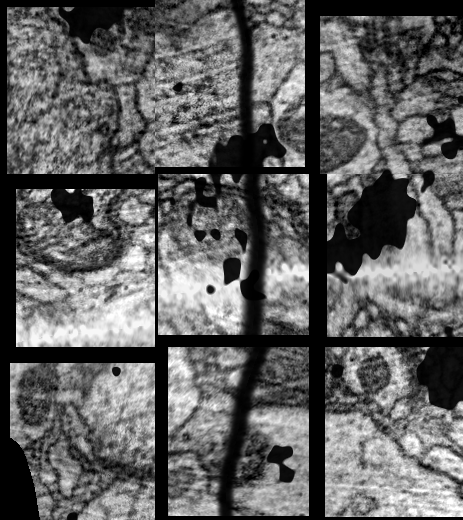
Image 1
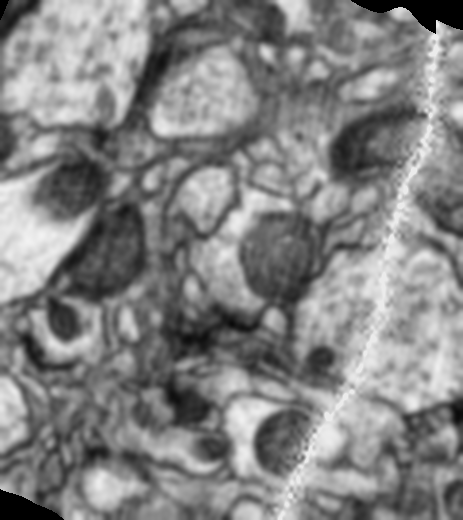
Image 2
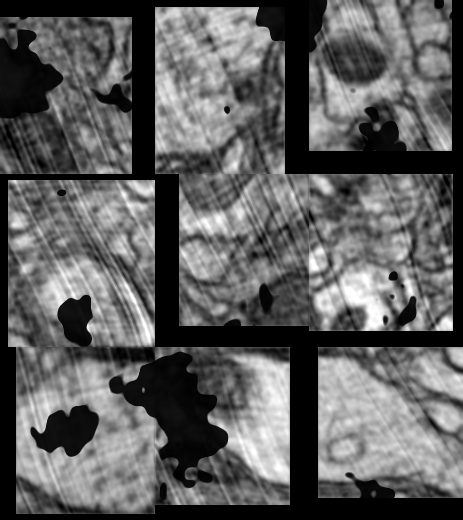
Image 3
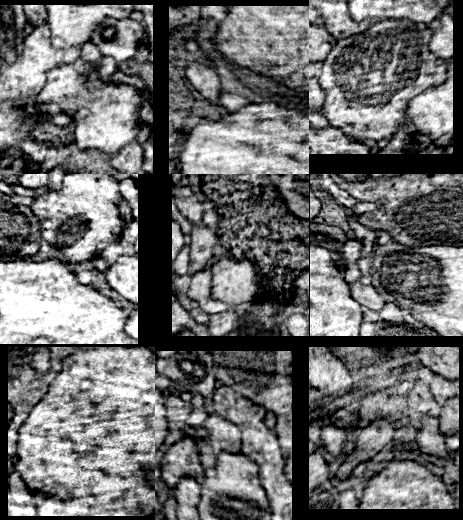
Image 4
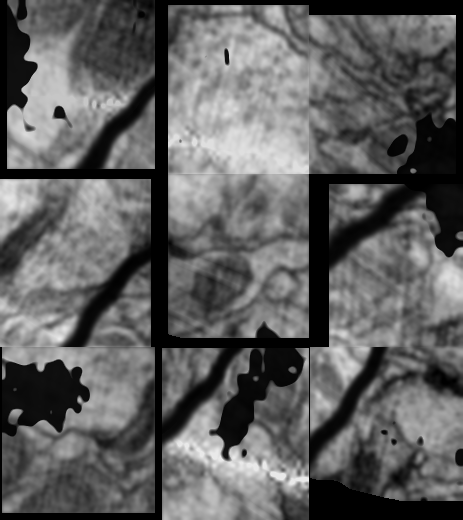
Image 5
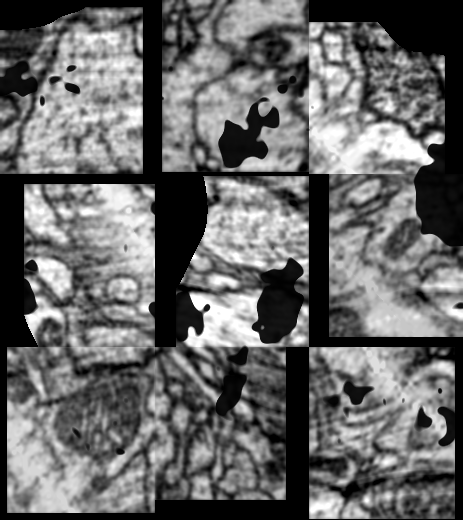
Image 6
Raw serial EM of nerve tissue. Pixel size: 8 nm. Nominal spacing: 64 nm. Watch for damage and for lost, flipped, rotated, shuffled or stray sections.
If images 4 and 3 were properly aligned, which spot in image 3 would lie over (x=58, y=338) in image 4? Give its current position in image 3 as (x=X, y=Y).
(x=365, y=438)

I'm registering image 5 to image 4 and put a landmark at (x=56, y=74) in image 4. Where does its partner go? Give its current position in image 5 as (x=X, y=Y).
(x=226, y=506)

